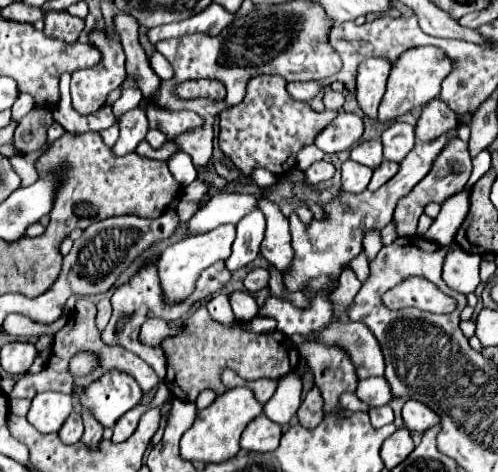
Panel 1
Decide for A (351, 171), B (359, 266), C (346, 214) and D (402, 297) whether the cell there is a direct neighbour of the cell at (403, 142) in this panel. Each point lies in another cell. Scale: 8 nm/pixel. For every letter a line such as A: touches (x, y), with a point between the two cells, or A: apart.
A: apart
B: apart
C: touches (409, 152)
D: apart

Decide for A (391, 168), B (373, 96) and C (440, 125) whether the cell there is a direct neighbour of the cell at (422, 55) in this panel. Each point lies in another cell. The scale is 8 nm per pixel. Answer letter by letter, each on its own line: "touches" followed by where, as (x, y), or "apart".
A: apart
B: touches (384, 91)
C: touches (429, 100)

